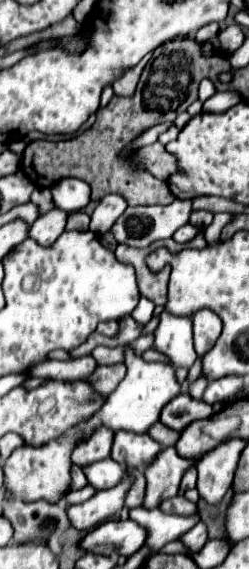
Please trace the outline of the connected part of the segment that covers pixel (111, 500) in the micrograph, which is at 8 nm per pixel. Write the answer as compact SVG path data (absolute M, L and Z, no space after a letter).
M126 475L120 485L114 489L98 491L92 499L68 507L68 519L70 525L82 533L92 531L96 525L106 521L108 517L116 515L124 507L124 495L130 487L130 477Z

